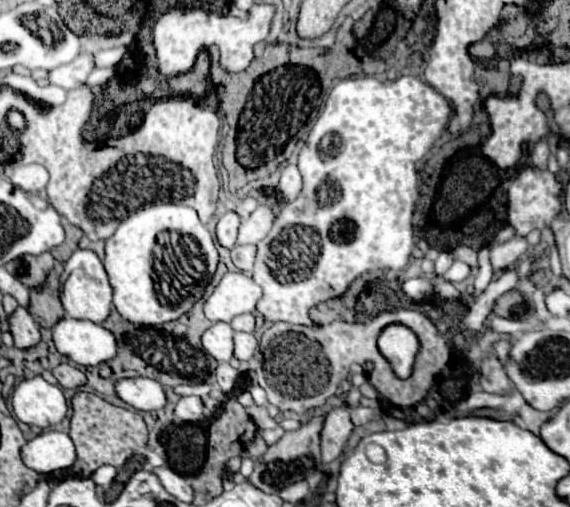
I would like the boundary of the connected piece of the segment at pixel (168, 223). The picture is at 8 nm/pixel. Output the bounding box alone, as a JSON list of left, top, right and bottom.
[102,203,218,325]

